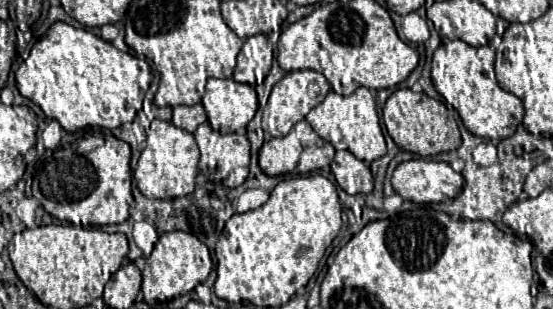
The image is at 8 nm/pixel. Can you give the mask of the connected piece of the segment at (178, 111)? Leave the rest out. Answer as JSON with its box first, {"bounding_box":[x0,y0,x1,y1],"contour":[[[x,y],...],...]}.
{"bounding_box":[172,103,206,133],"contour":[[[198,103],[198,105],[192,105],[192,107],[186,107],[186,105],[178,105],[174,107],[174,117],[172,117],[172,123],[188,133],[194,133],[198,125],[202,125],[206,121],[206,111],[204,107]]]}

